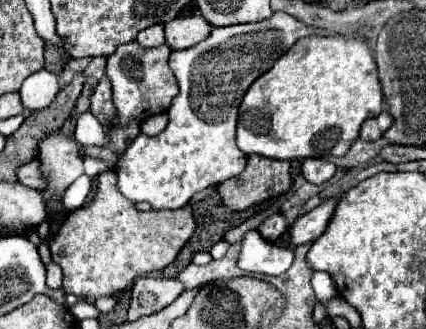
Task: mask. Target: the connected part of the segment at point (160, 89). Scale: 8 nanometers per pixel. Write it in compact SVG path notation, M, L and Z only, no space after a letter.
M137 42L117 46L115 54L107 58L107 76L113 86L113 104L119 112L119 122L127 124L131 118L139 122L153 114L167 112L171 100L179 94L179 84L169 68L171 48L167 44L159 48L143 48Z

